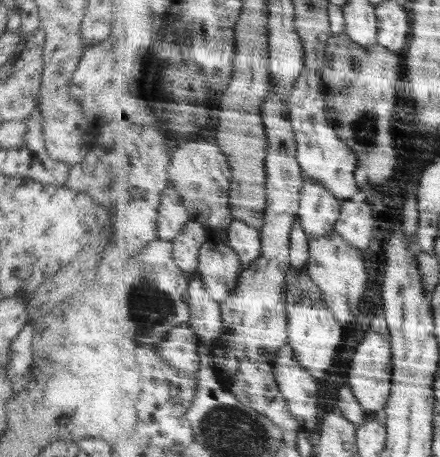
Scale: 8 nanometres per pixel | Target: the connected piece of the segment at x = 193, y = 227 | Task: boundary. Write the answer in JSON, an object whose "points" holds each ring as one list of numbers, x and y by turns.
{"points":[[188,222,175,243,175,260,190,279,199,277,201,249,209,238,209,228,200,222]]}

